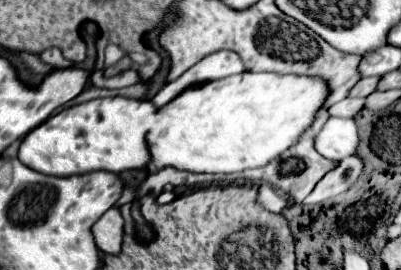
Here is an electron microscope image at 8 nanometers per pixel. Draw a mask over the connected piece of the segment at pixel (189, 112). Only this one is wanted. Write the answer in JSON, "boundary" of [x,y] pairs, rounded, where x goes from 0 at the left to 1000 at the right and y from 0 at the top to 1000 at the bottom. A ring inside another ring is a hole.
{"boundary":[[[601,267],[586,281],[566,281],[536,304],[471,326],[426,385],[406,393],[387,430],[387,459],[367,496],[377,556],[377,600],[367,622],[372,637],[392,637],[406,615],[436,615],[476,637],[556,644],[651,622],[746,526],[756,489],[786,452],[791,415],[810,400],[820,348],[825,326],[810,289],[686,267]]]}

